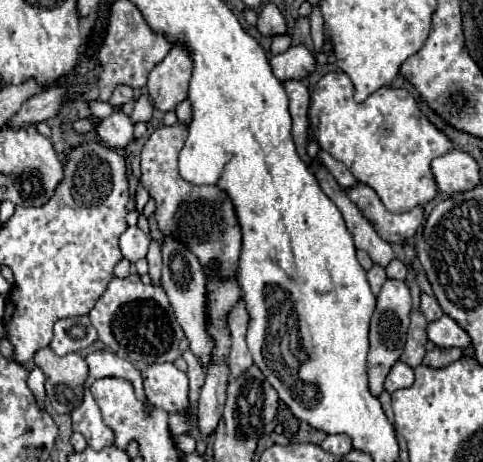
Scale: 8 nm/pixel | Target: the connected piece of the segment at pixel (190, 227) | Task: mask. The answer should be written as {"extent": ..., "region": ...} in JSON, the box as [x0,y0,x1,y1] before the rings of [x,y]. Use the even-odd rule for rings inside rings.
{"extent":[142,123,242,275],"region":[[[176,123],[172,127],[156,129],[142,147],[142,177],[150,197],[156,201],[156,219],[162,233],[178,237],[202,263],[204,273],[210,273],[210,263],[218,261],[218,273],[236,275],[242,237],[230,199],[218,187],[198,187],[184,181],[178,173],[178,153],[186,141],[186,127]]]}

